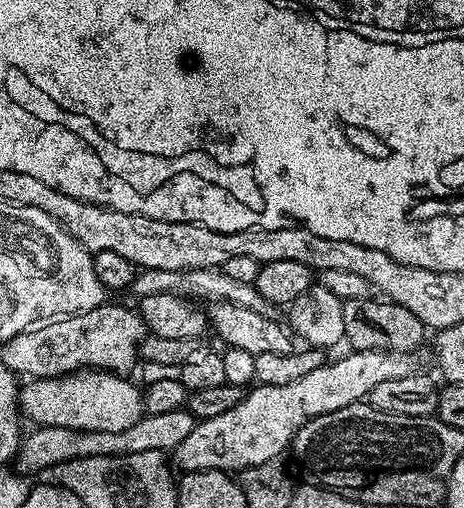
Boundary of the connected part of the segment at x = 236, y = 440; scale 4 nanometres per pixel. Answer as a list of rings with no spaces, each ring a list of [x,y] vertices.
[[[354,350],[347,358],[339,362],[327,361],[325,366],[300,376],[300,380],[292,380],[292,384],[255,385],[228,412],[199,421],[184,439],[184,444],[172,451],[173,461],[175,458],[186,472],[241,472],[252,464],[282,458],[285,450],[287,453],[291,449],[298,429],[308,424],[308,420],[369,399],[372,388],[376,388],[376,384],[384,384],[384,380],[400,380],[400,376],[415,373],[414,360],[414,354],[391,350]]]

